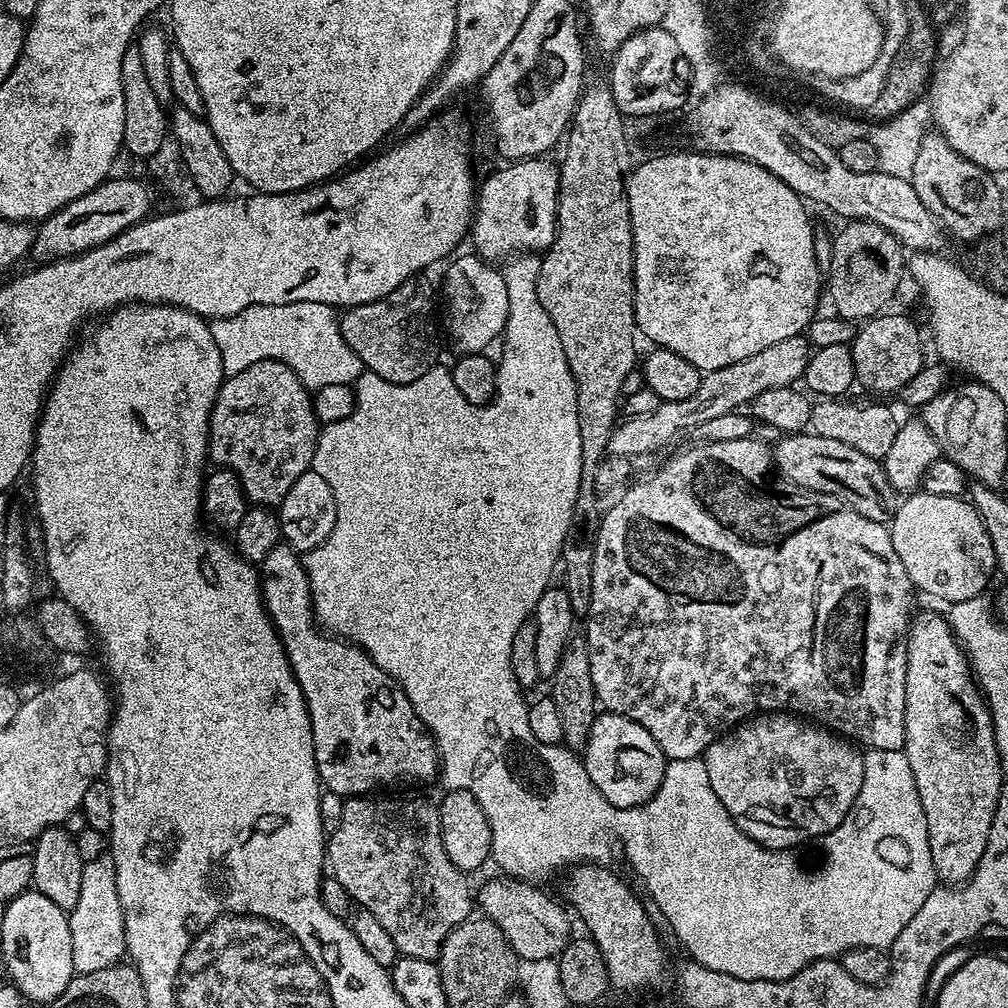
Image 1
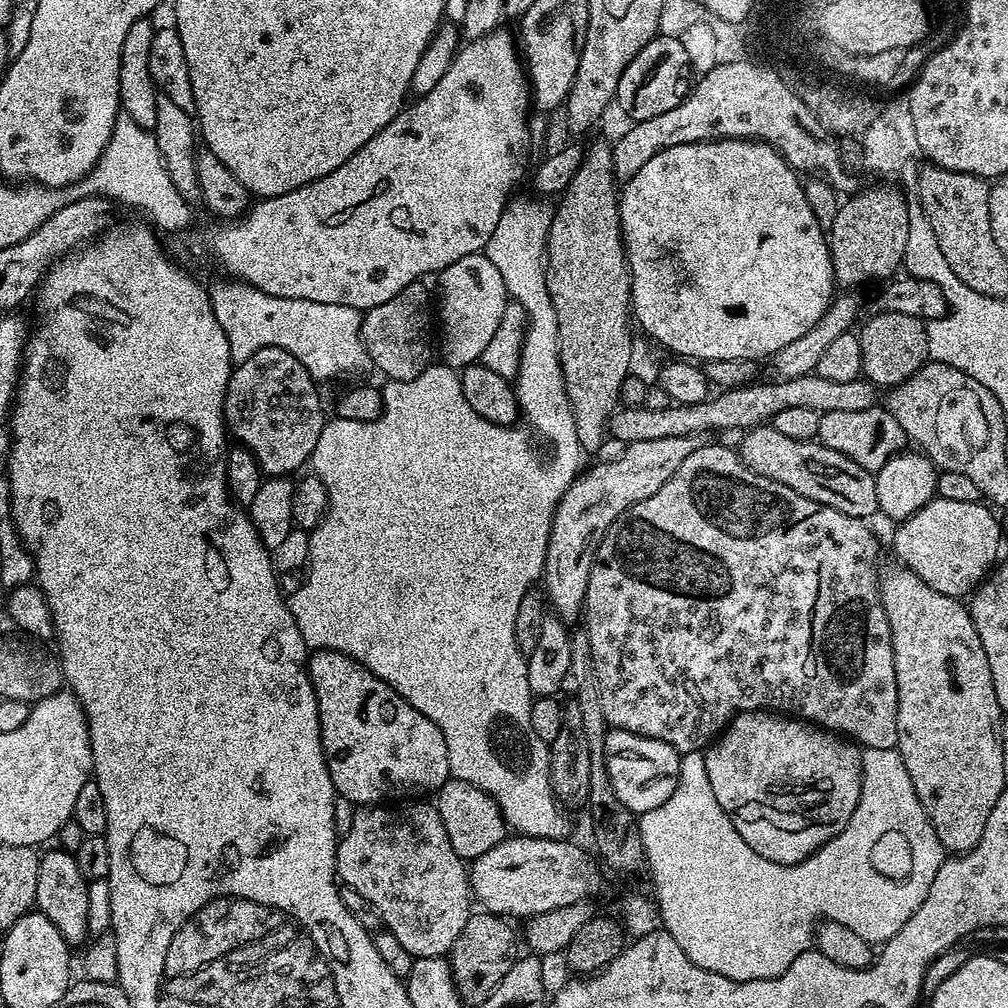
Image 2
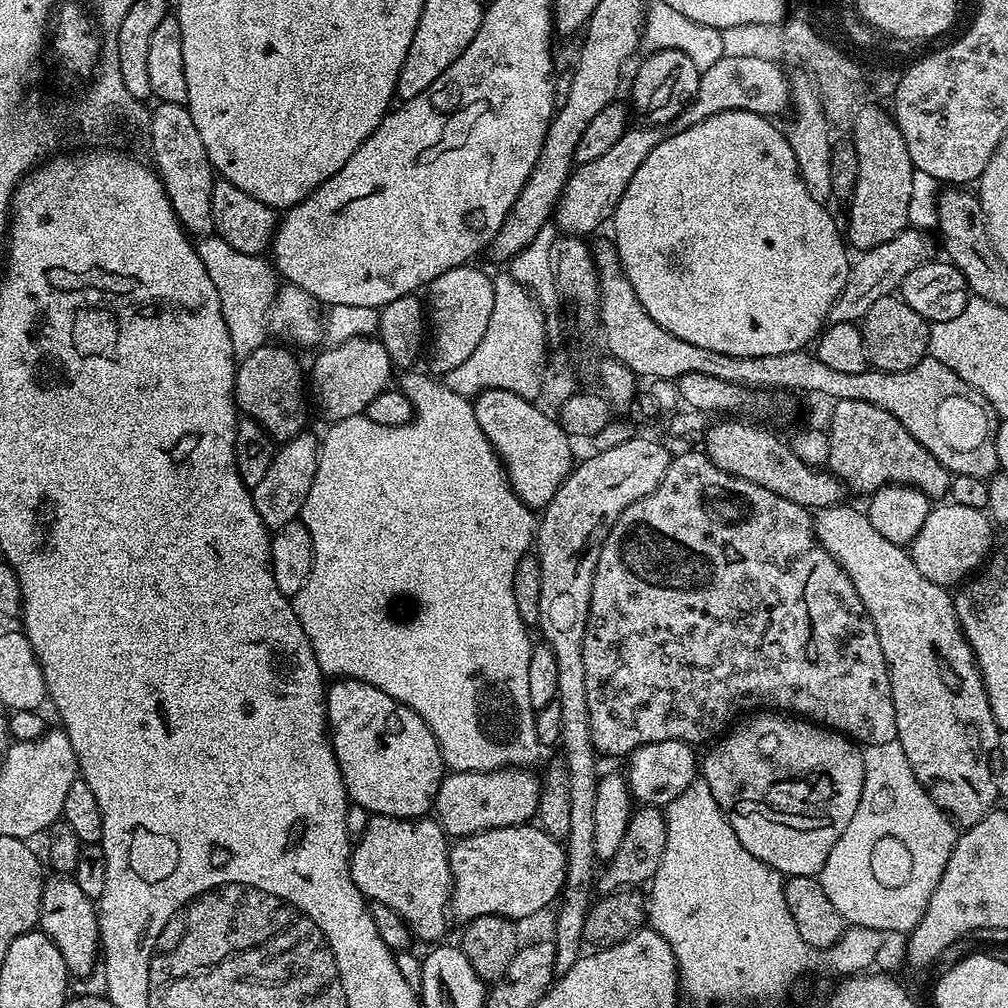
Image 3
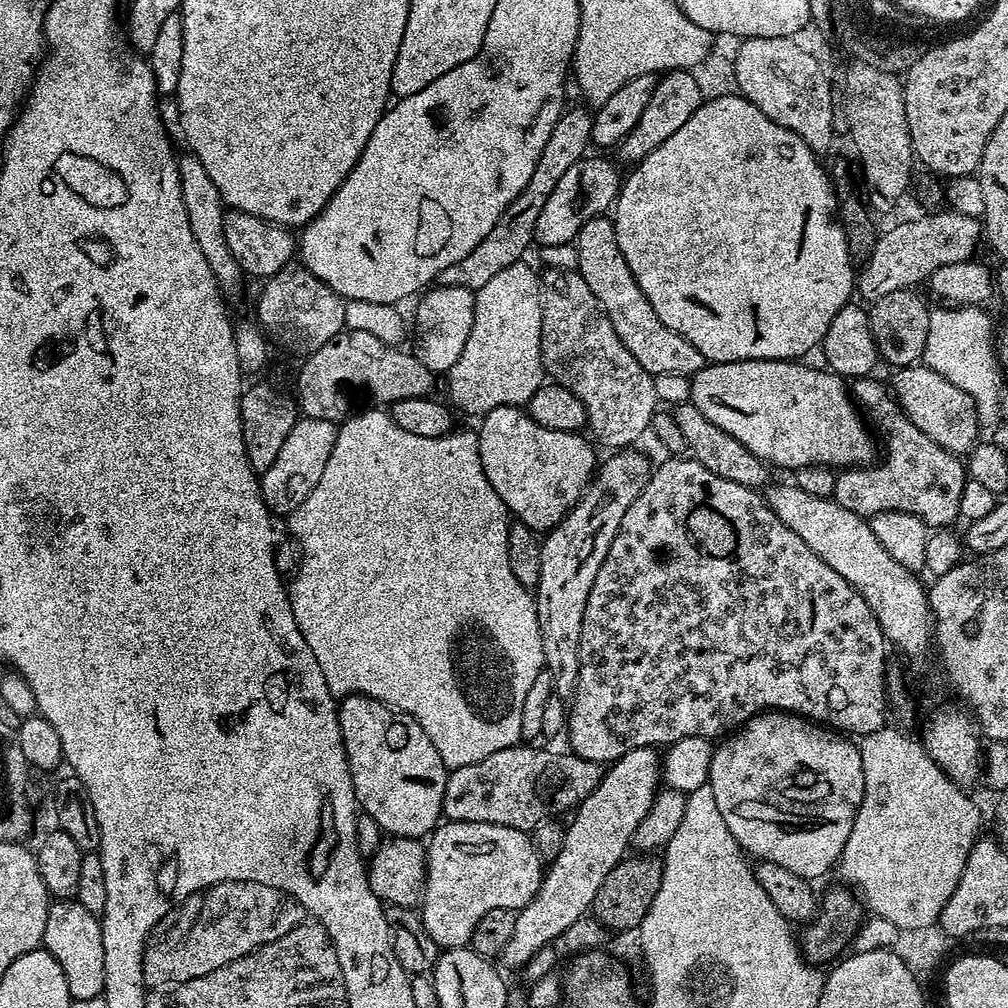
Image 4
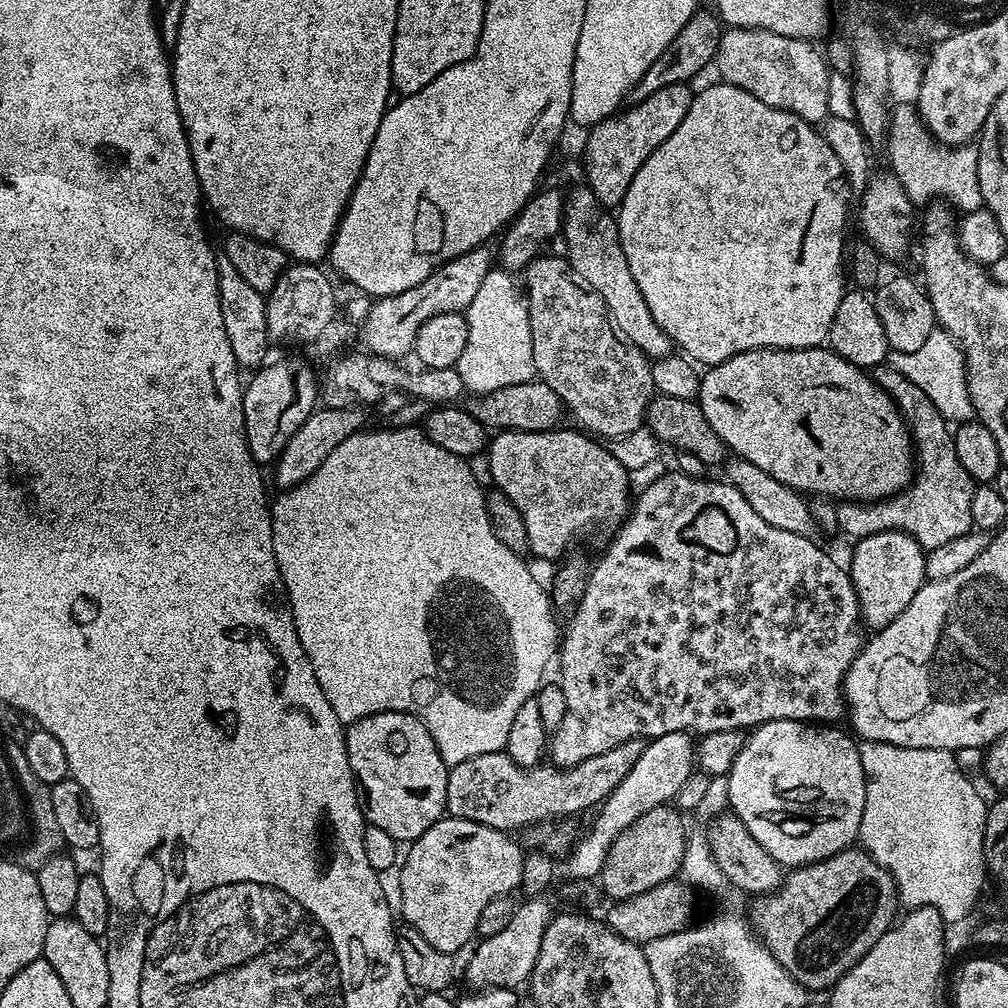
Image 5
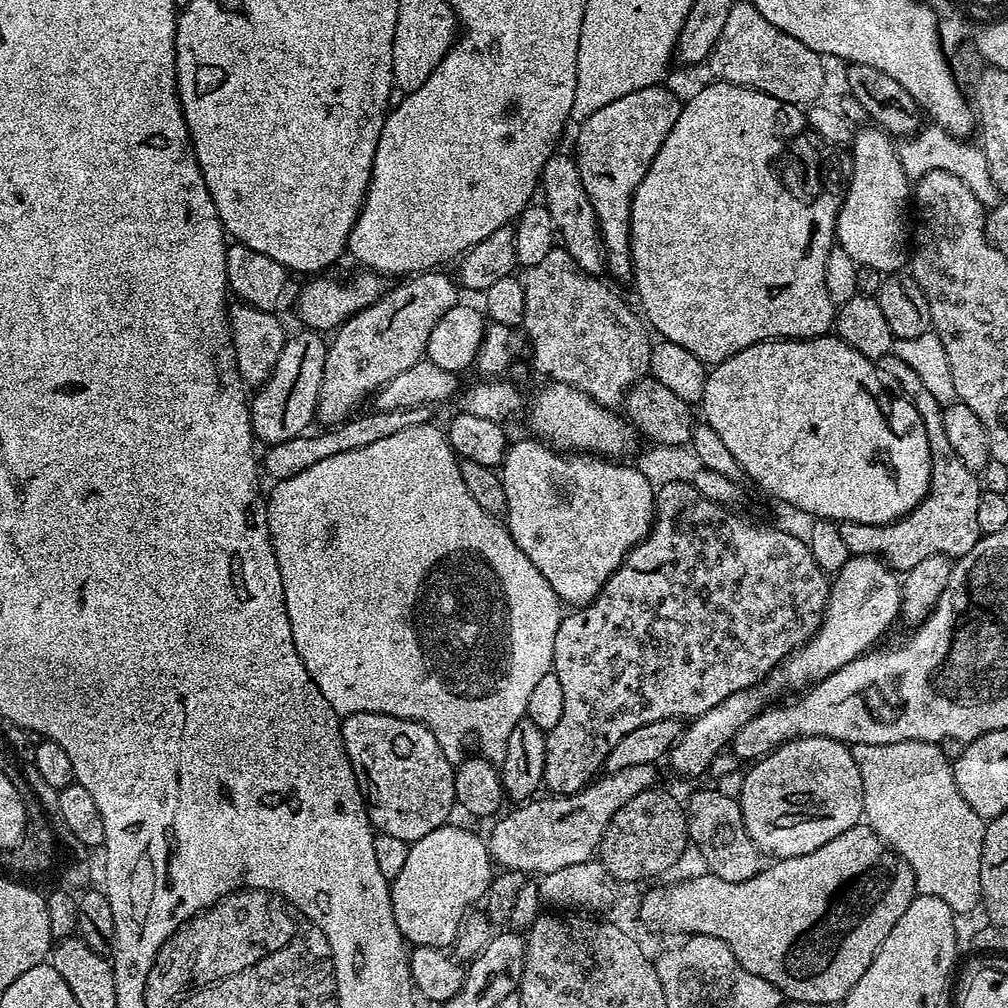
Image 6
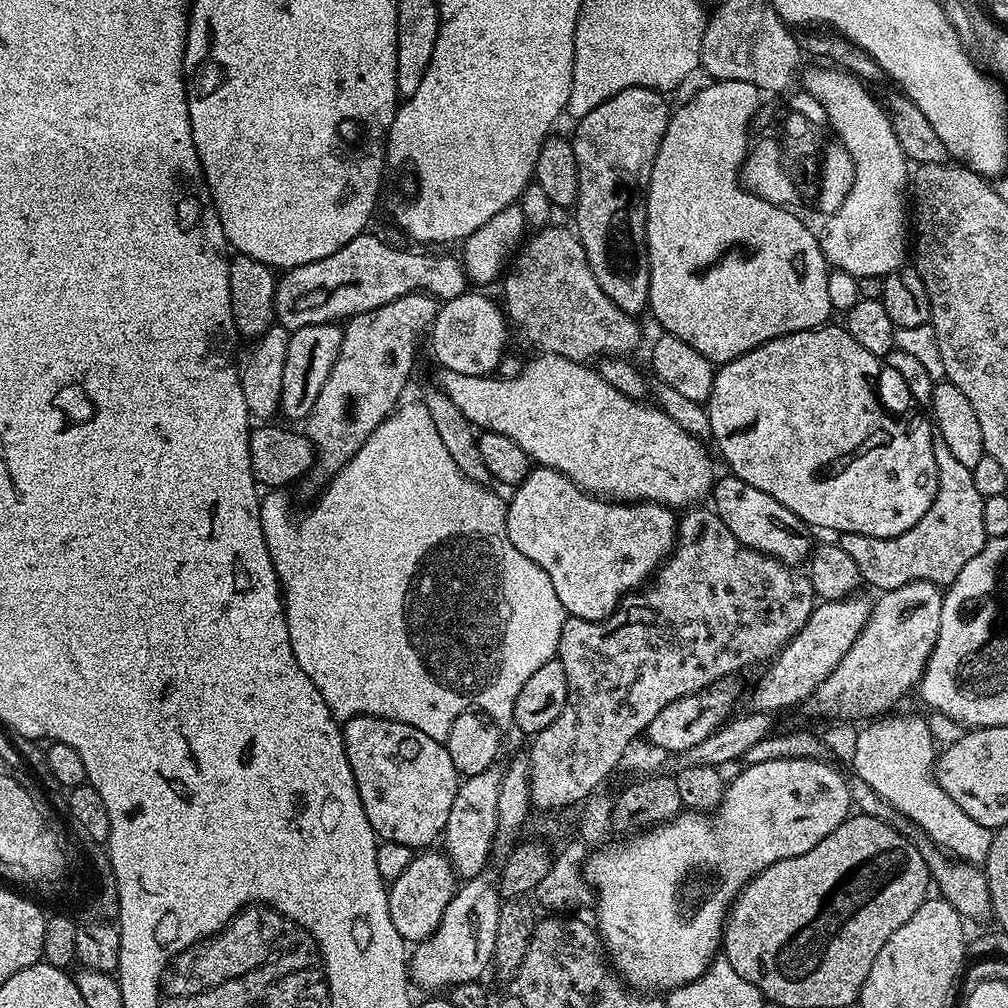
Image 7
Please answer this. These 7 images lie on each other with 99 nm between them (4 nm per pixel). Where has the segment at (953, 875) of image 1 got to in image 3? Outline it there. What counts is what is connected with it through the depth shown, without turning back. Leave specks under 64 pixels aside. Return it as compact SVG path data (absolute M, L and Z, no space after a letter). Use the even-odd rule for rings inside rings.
M841 502L821 508L815 513L814 527L816 529L816 538L824 549L829 552L833 558L846 570L846 574L858 590L862 598L862 606L870 614L874 622L874 630L878 634L878 642L882 642L882 654L888 663L888 677L892 687L892 697L894 698L894 714L896 715L896 741L902 746L906 758L910 762L910 770L918 778L918 782L930 794L930 798L943 811L948 813L949 817L957 825L967 826L977 824L987 812L993 811L997 807L996 794L998 794L997 781L994 779L994 767L992 768L992 751L996 748L996 743L1002 739L1000 727L994 722L994 714L990 710L988 701L988 692L984 688L984 679L980 669L976 667L976 655L964 637L964 631L960 628L958 614L956 613L956 602L953 593L947 587L935 584L918 570L918 567L912 561L911 551L907 547L890 542L890 538L882 538L878 530L869 522L867 515L856 508L847 508L847 503Z

